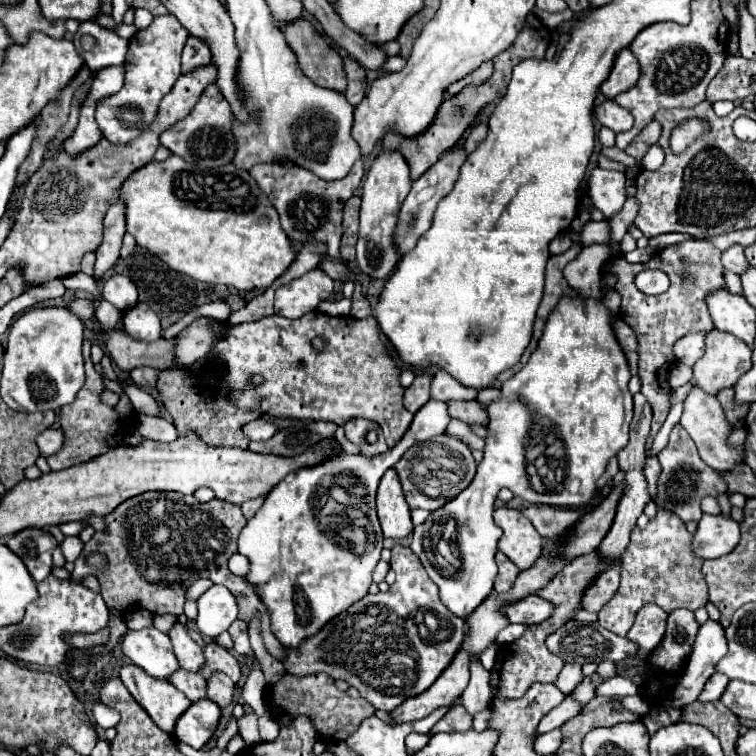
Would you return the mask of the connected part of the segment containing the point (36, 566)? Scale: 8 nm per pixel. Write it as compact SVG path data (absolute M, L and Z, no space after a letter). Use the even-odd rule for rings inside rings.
M28 527L6 539L6 547L24 561L30 575L38 583L44 581L52 571L52 551L56 545L58 543L50 533L36 527Z

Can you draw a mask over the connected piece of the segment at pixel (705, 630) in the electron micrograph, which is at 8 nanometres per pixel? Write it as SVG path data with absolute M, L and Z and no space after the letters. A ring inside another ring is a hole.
M708 619L698 635L692 649L692 655L686 665L686 673L680 681L680 691L672 693L664 705L684 707L684 703L692 703L698 699L704 683L714 673L714 665L726 655L726 637L724 627L718 621Z

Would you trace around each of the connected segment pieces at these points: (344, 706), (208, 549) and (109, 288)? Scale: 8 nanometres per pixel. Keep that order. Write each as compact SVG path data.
M314 673L304 677L282 675L274 685L266 687L264 707L272 719L280 719L284 715L290 715L290 717L308 715L314 721L318 735L324 743L334 743L334 741L342 741L344 737L350 737L352 733L358 731L364 719L376 715L376 709L366 699L362 697L352 699L346 693L338 691L334 685L334 679L330 679L326 673Z
M144 493L120 503L104 521L106 529L96 531L74 561L72 579L82 583L88 573L94 573L84 563L90 551L106 553L110 567L106 573L96 573L96 577L110 611L128 613L142 607L150 613L182 615L184 591L196 579L208 577L234 593L242 619L250 621L256 611L264 617L256 589L228 569L228 557L238 551L238 535L246 525L238 505L220 499L200 503L192 495L184 497L178 493Z
M112 275L102 285L102 295L120 311L128 311L138 303L138 289L126 275Z

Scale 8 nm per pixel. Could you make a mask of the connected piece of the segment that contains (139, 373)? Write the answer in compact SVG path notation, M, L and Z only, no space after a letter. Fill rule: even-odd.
M142 367L142 369L130 371L130 377L132 377L132 381L134 381L138 387L154 387L158 373L160 373L160 371L154 371L154 369L150 369L150 367Z

